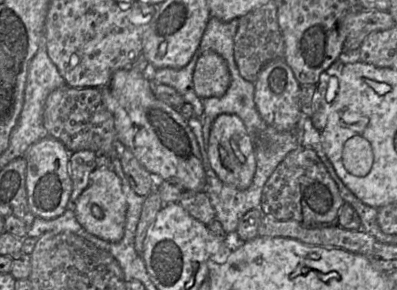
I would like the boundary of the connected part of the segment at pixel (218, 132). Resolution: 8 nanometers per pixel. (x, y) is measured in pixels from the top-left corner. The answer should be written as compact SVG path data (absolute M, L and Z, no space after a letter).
M223 113L215 119L210 131L207 155L211 167L224 183L239 190L245 190L251 185L256 171L255 141L239 116Z

